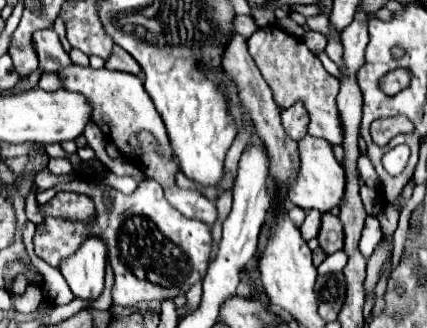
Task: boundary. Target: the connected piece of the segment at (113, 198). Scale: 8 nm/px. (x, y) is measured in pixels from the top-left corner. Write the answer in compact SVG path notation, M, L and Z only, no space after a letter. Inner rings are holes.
M78 174L72 182L56 184L50 190L44 190L36 196L38 204L46 204L56 192L76 192L86 194L96 204L96 224L94 226L74 226L64 220L46 218L40 228L34 232L34 252L38 258L48 262L54 268L60 268L60 262L72 256L78 250L78 244L88 236L94 236L104 242L108 250L108 260L114 272L112 302L118 306L136 306L140 302L174 298L188 292L188 288L202 280L208 268L208 258L212 250L210 228L204 222L190 220L182 216L176 208L166 204L162 196L162 186L148 178L132 194L122 194L120 190L96 184L90 176ZM110 198L110 206L106 200Z

